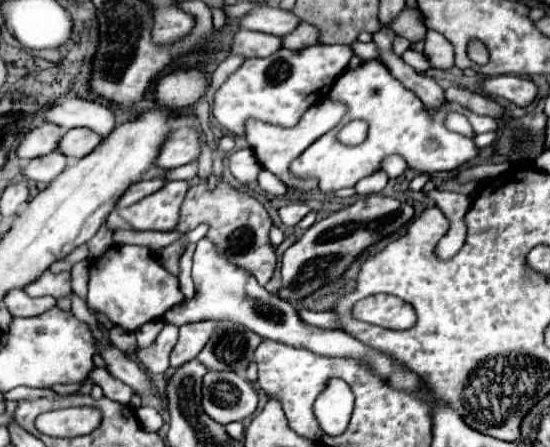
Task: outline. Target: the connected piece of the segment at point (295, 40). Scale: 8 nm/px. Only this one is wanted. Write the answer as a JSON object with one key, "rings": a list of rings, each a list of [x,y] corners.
{"rings":[[[304,22],[304,24],[298,26],[292,34],[284,36],[284,48],[302,50],[302,48],[308,48],[308,46],[318,44],[318,38],[320,38],[320,36],[318,36],[318,28]]]}

